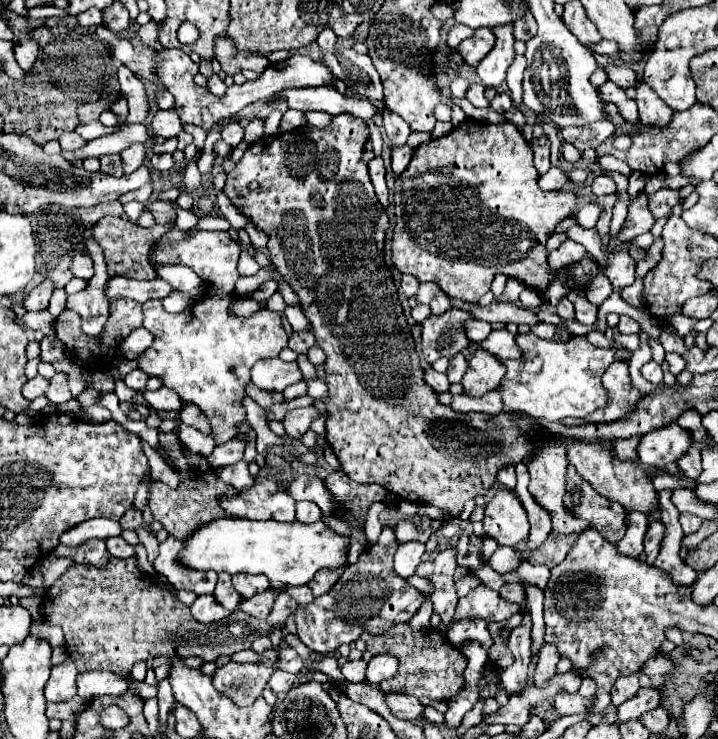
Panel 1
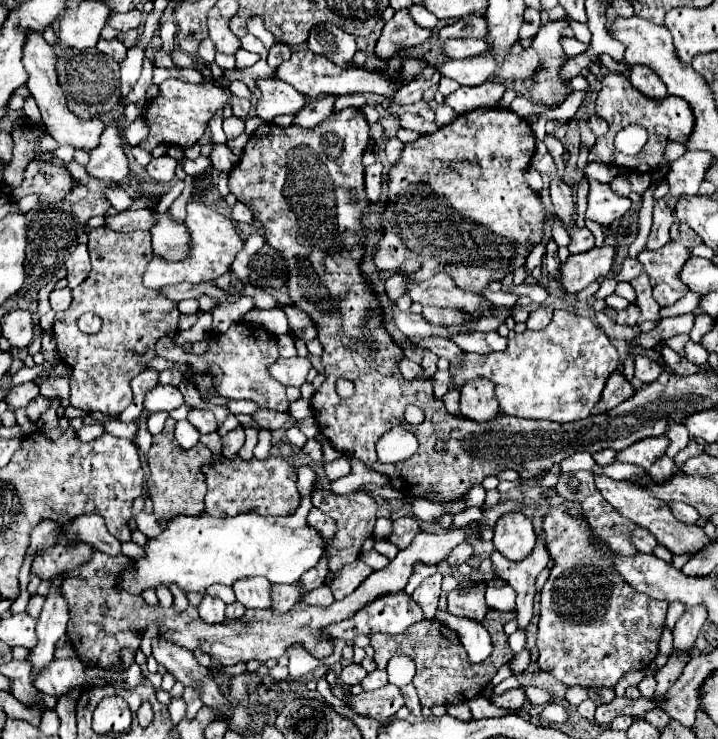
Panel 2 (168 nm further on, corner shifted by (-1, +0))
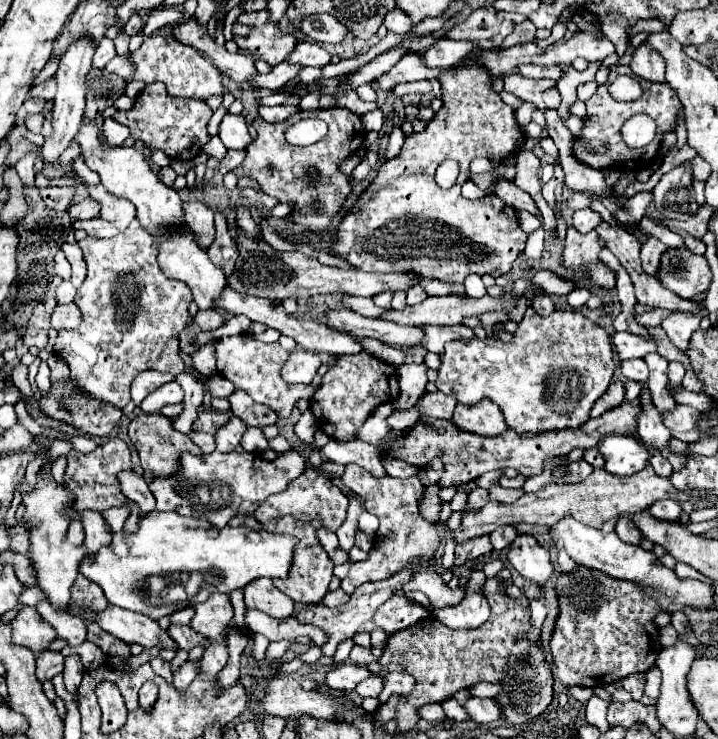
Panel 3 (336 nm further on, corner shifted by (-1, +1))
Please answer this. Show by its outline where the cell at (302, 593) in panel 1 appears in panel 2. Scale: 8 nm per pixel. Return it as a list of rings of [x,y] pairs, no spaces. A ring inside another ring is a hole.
[[[320,586],[316,590],[306,592],[302,600],[306,604],[310,604],[310,606],[330,606],[334,602],[334,596],[332,596],[332,592],[330,592],[328,586]]]

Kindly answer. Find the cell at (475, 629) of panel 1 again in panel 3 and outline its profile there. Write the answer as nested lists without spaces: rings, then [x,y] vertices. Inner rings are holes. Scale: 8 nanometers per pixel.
[[[346,465],[346,471],[342,475],[342,483],[352,489],[356,495],[362,497],[364,507],[368,513],[374,513],[380,519],[380,527],[376,531],[374,537],[374,547],[368,553],[366,561],[354,563],[350,567],[348,577],[342,581],[342,589],[346,593],[352,593],[358,585],[362,583],[370,583],[370,581],[382,581],[388,579],[392,575],[396,575],[398,571],[412,567],[414,561],[418,561],[416,569],[414,569],[414,577],[410,579],[410,583],[406,583],[402,589],[404,593],[410,591],[422,591],[430,597],[432,603],[432,613],[436,609],[444,609],[450,605],[456,605],[462,597],[464,597],[464,587],[452,591],[450,587],[446,587],[440,579],[440,575],[436,573],[434,567],[434,559],[436,549],[440,545],[440,535],[436,529],[436,523],[424,519],[420,515],[420,499],[424,495],[424,485],[418,477],[410,477],[410,479],[392,479],[392,477],[374,477],[370,475],[366,469],[358,467],[358,465]]]

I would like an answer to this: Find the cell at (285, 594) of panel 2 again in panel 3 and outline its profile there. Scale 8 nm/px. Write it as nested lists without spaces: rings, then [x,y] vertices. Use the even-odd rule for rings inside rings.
[[[306,469],[300,477],[290,481],[286,491],[270,495],[256,509],[254,517],[268,533],[280,533],[280,535],[286,533],[298,539],[298,545],[294,545],[294,565],[288,577],[274,581],[274,585],[298,605],[320,603],[322,597],[328,593],[328,583],[332,579],[334,563],[320,545],[316,537],[316,529],[326,527],[328,531],[336,531],[346,519],[346,509],[348,509],[348,497],[320,469]]]

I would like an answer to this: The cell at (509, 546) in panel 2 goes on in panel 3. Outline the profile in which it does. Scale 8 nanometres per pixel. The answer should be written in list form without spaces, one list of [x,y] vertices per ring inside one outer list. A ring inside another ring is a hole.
[[[520,535],[512,543],[508,561],[524,579],[538,583],[540,587],[554,577],[554,563],[550,553],[530,535]]]

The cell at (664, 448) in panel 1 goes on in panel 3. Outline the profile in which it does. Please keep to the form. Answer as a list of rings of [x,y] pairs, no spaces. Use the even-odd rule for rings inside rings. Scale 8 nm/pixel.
[[[610,435],[600,441],[596,447],[604,457],[604,469],[612,475],[634,475],[648,465],[648,451],[634,441],[632,437],[624,435]]]

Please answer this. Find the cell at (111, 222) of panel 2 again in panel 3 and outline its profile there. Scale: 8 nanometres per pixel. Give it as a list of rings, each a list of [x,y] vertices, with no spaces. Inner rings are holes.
[[[104,219],[76,221],[74,227],[76,227],[76,229],[84,229],[84,231],[86,231],[88,235],[92,235],[92,237],[114,237],[114,235],[118,235],[118,229],[116,229],[112,223],[104,221]]]

